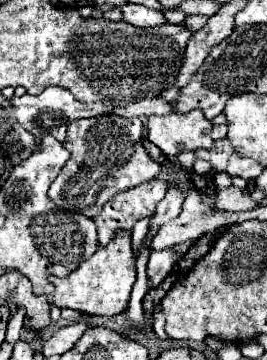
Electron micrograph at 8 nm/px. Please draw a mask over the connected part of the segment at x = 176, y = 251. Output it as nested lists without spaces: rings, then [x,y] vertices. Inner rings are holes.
[[[185,241],[185,243],[177,243],[173,247],[169,247],[169,249],[163,249],[163,251],[153,251],[151,257],[149,257],[149,263],[147,263],[149,281],[153,285],[159,285],[169,275],[173,265],[189,251],[189,247],[193,243],[195,241]]]

